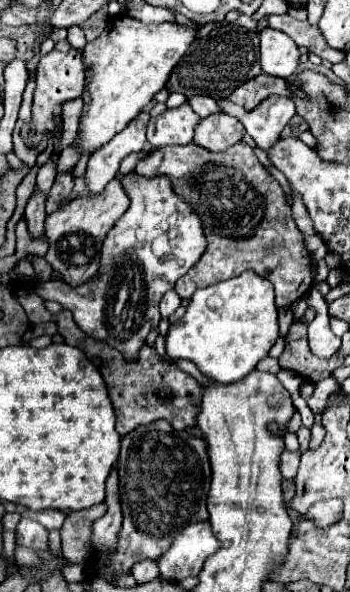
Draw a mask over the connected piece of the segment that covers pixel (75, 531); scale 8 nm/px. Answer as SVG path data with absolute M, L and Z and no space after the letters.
M106 504L92 506L82 512L70 512L60 534L62 534L62 554L68 562L84 564L88 558L88 540L90 540L90 524L98 520L106 512Z

